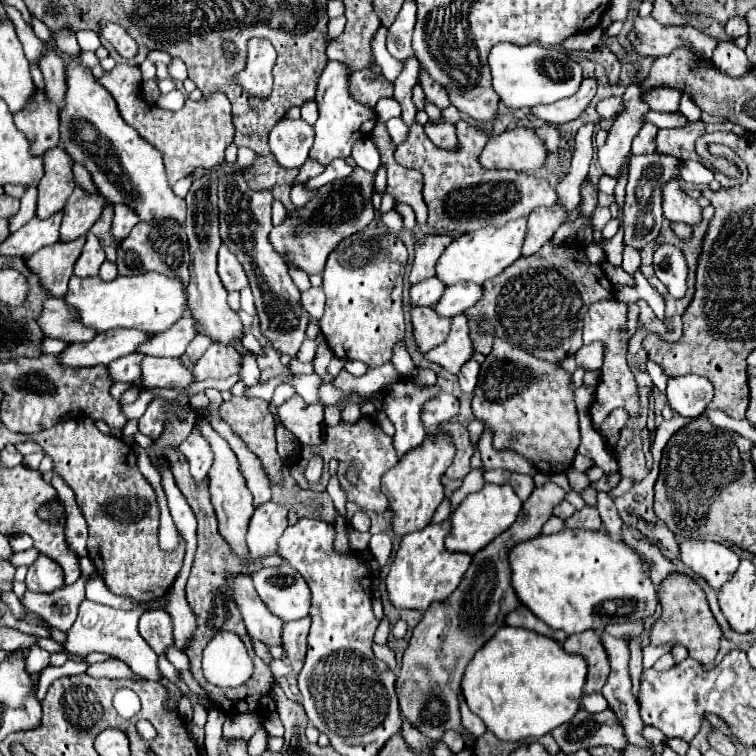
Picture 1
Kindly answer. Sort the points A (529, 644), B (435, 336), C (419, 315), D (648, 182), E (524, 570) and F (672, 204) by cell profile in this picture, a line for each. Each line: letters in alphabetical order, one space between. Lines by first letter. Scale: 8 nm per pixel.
A
B C
D
E
F

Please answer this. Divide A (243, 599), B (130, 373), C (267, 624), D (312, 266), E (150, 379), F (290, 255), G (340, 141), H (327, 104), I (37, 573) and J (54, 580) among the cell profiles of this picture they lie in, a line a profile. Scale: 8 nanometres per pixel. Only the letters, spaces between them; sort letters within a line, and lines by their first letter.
A C
B
D F
E
G H
I J

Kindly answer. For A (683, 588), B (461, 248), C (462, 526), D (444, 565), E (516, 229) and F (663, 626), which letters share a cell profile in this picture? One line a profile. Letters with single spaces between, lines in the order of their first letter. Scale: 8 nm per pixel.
A F
B E
C
D

